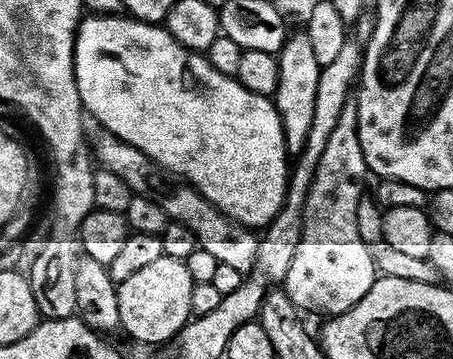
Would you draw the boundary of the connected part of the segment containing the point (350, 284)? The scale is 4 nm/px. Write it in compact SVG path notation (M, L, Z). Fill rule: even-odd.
M355 96L347 97L337 123L326 139L325 150L315 169L310 191L303 211L303 233L299 245L294 251L293 262L284 276L282 288L287 298L302 311L322 313L324 317L336 316L350 309L358 303L362 296L370 291L370 287L377 279L375 256L371 248L361 239L358 233L358 200L364 196L364 185L369 178L368 164L362 154L362 145L357 133L357 101Z

